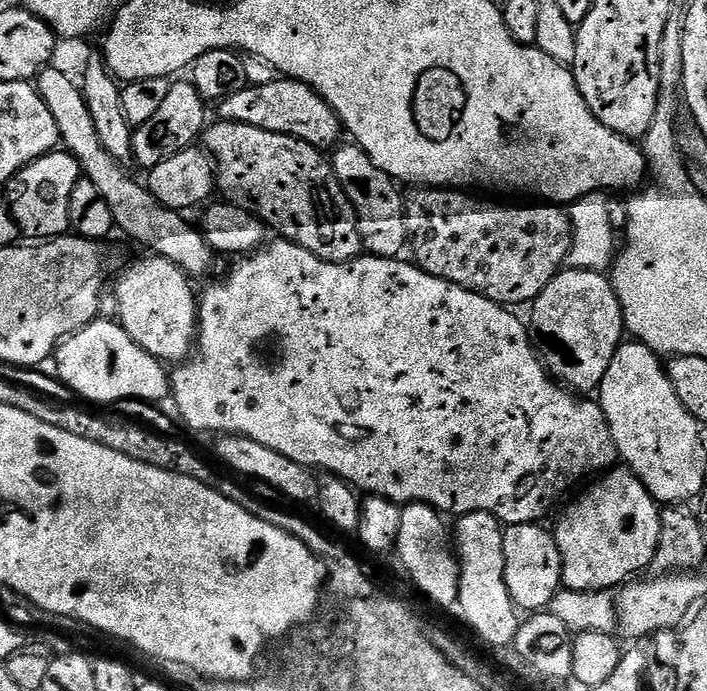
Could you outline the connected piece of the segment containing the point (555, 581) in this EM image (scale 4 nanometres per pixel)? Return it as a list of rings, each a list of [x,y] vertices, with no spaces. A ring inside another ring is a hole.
[[[539,523],[509,524],[504,528],[502,554],[504,555],[504,577],[506,590],[513,605],[531,614],[547,609],[562,588],[562,562],[558,554],[555,535]]]

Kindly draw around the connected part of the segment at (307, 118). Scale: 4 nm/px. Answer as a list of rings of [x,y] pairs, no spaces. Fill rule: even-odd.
[[[275,78],[259,87],[243,88],[238,90],[238,94],[230,94],[225,100],[219,101],[218,108],[221,120],[234,120],[258,126],[262,130],[293,136],[321,150],[331,149],[342,140],[340,115],[309,84],[301,80]]]

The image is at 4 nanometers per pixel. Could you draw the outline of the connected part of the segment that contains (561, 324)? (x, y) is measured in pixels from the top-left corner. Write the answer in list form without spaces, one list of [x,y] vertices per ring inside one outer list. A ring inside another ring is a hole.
[[[565,267],[550,282],[550,286],[542,290],[537,300],[532,301],[530,311],[532,311],[530,328],[538,341],[538,355],[544,361],[545,368],[569,389],[580,394],[595,393],[606,370],[610,370],[610,362],[614,362],[616,349],[620,347],[626,336],[622,306],[618,302],[618,294],[612,289],[611,279],[604,272],[592,272],[588,268]]]

